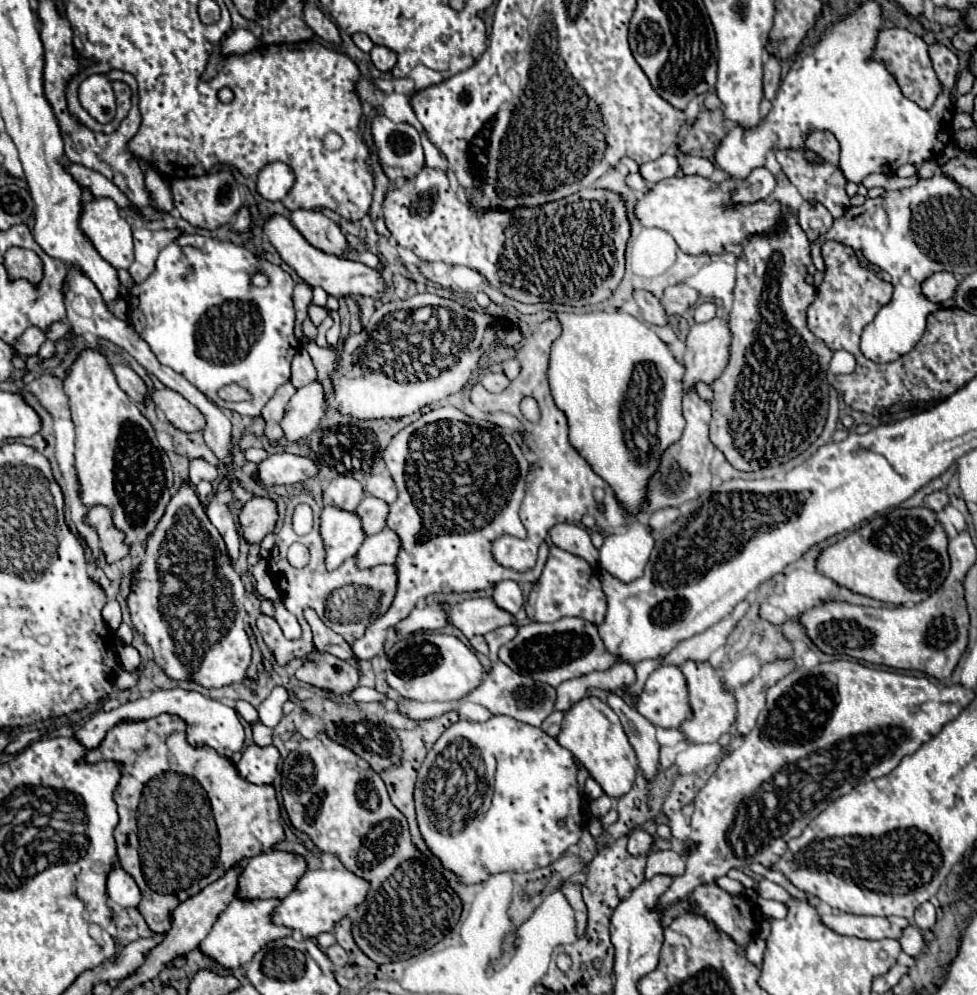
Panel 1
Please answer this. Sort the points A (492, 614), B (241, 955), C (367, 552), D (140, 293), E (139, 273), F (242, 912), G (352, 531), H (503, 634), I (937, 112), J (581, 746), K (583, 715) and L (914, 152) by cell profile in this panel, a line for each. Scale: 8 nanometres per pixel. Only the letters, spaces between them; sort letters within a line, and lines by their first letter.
A
B F
C
D
E
G
H
I L
J K

